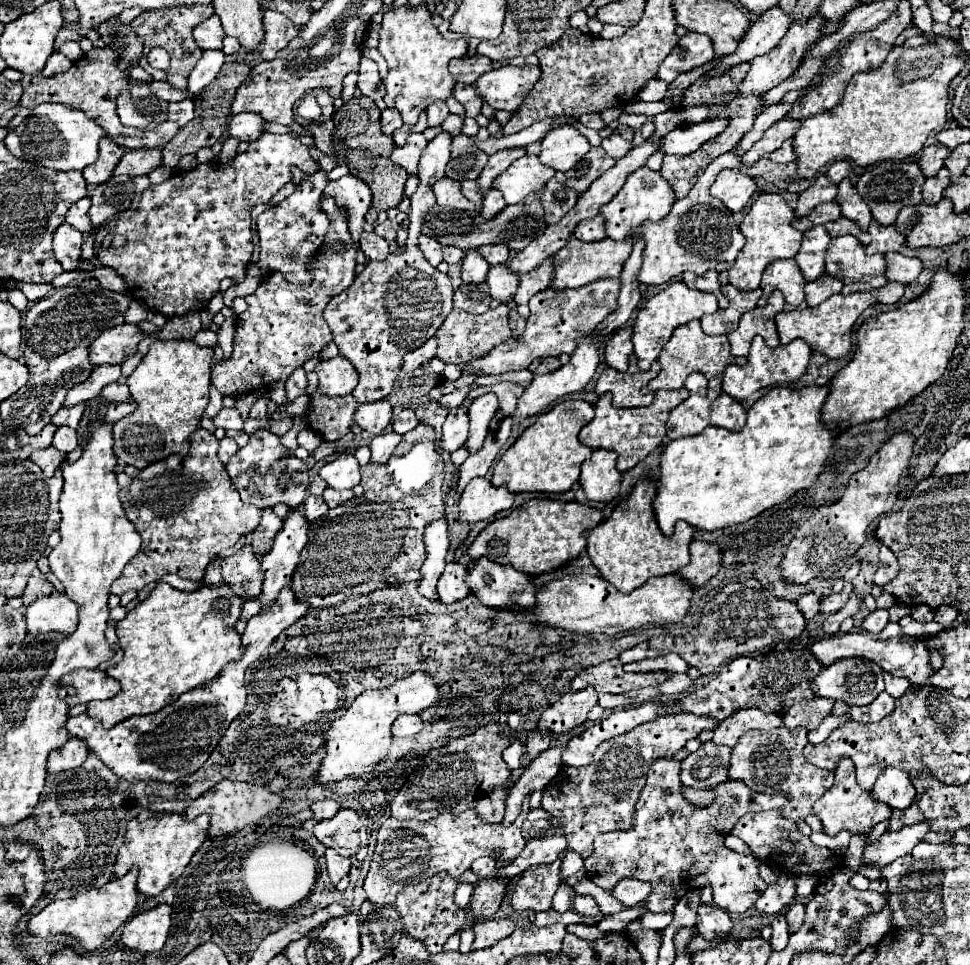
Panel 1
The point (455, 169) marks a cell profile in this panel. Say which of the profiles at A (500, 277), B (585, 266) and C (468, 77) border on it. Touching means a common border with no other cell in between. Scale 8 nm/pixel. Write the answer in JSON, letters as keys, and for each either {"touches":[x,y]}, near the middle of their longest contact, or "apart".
{"A":"apart","B":"apart","C":"apart"}

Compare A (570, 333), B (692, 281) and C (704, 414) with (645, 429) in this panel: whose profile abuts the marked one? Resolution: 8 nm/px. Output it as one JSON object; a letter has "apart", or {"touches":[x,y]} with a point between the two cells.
{"A":"apart","B":"apart","C":{"touches":[673,409]}}

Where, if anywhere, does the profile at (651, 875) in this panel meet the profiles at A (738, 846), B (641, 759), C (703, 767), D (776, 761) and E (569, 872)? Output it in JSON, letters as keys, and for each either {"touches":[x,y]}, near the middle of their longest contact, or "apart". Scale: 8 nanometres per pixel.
{"A":{"touches":[728,847]},"B":{"touches":[634,807]},"C":{"touches":[679,776]},"D":{"touches":[761,793]},"E":{"touches":[585,867]}}

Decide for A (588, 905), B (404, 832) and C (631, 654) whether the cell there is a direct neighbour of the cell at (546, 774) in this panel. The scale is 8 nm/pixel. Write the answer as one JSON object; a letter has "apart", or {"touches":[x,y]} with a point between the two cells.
{"A":"apart","B":{"touches":[513,822]},"C":"apart"}

